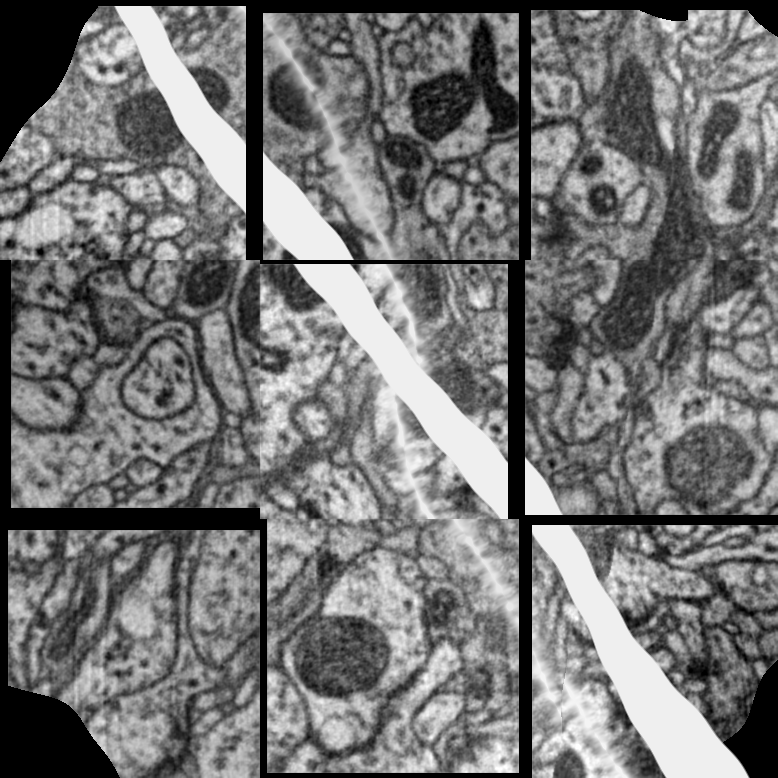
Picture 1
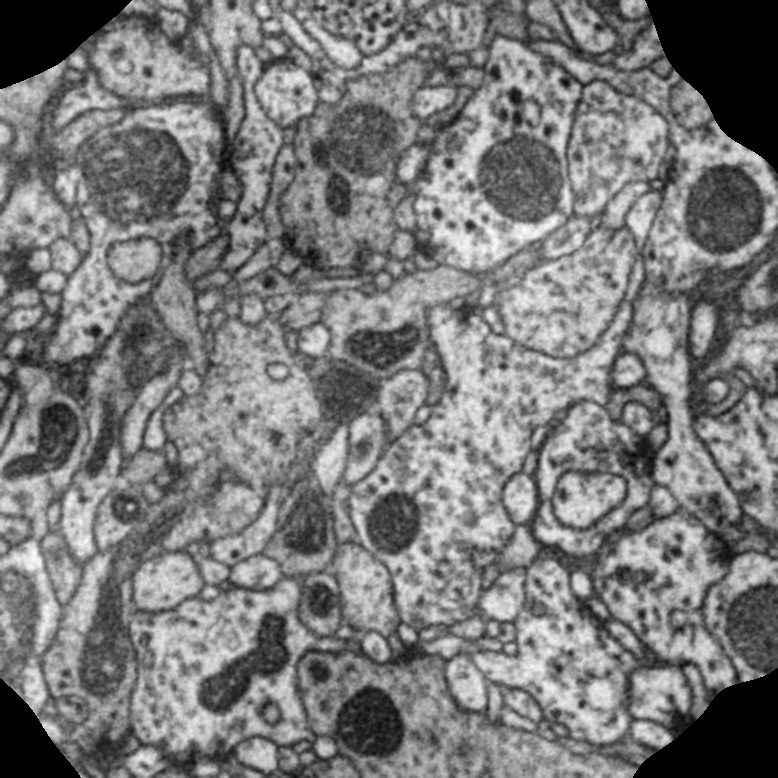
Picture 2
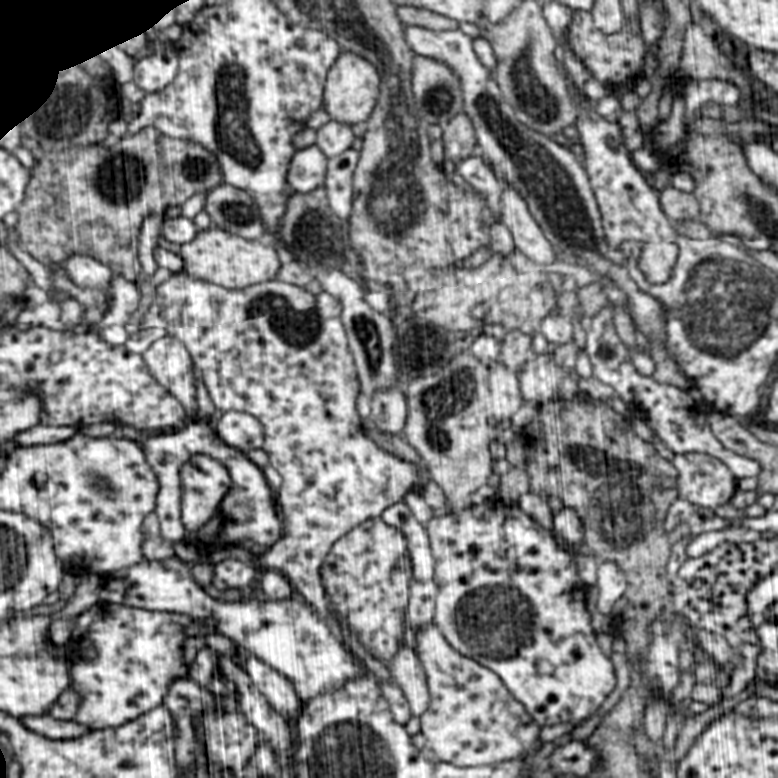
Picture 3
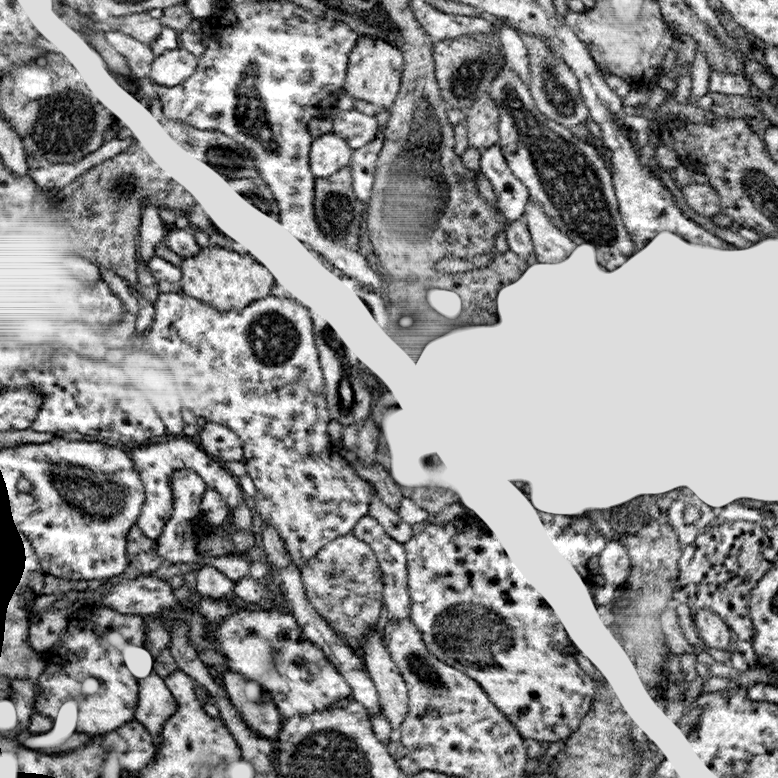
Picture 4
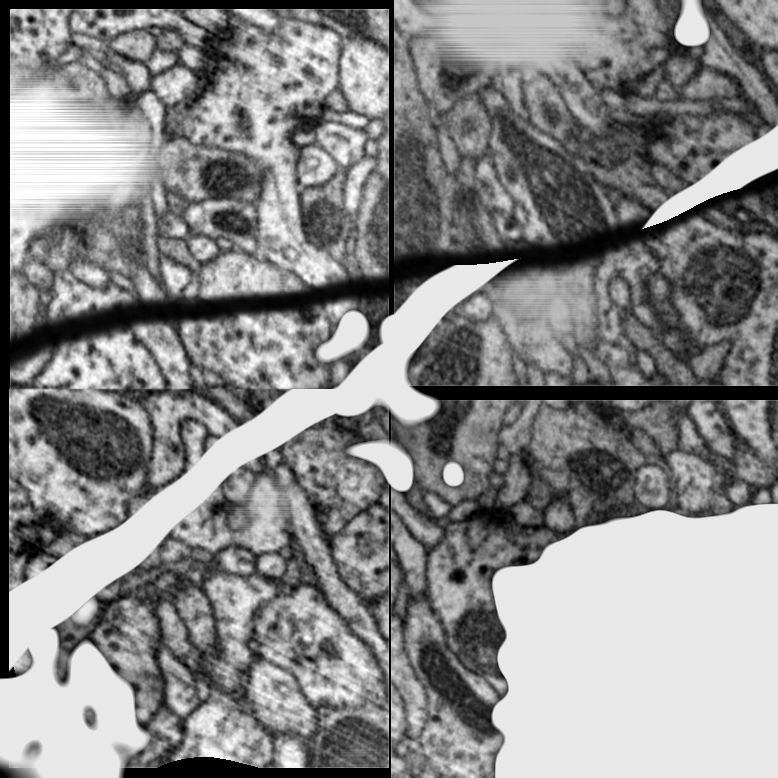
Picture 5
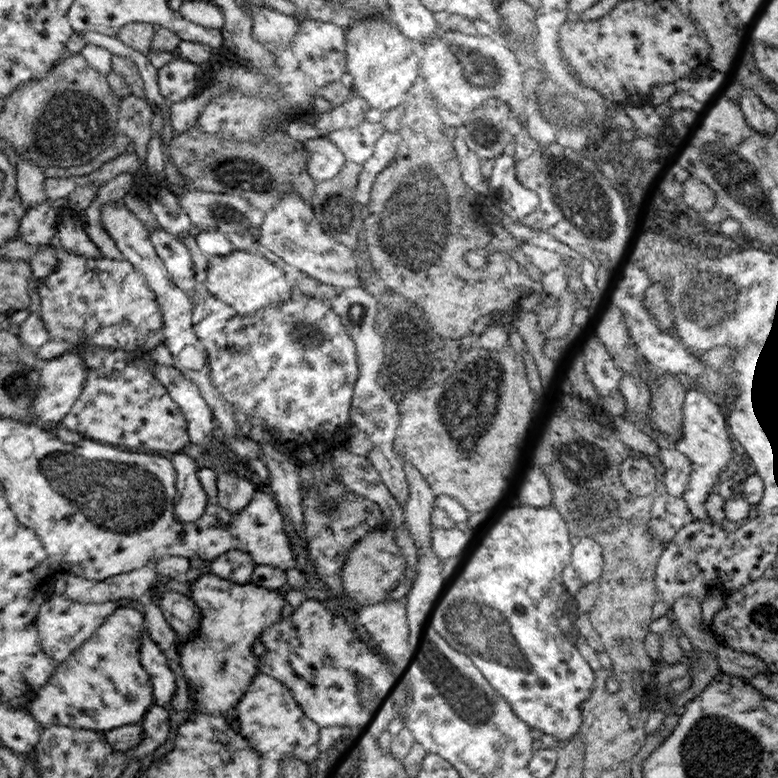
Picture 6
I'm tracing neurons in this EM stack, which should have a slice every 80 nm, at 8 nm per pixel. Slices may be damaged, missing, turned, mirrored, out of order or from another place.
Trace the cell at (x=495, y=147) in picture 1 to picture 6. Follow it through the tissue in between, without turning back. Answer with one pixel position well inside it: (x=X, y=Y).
(x=379, y=58)

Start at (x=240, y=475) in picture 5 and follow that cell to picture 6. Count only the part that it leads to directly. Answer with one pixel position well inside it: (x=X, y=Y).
(x=236, y=493)

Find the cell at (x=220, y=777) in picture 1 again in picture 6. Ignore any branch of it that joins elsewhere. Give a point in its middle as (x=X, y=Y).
(x=456, y=714)

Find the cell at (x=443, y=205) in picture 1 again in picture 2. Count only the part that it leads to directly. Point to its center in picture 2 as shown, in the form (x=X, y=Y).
(x=259, y=571)

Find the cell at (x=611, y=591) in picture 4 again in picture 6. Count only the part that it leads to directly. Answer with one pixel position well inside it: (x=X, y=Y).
(x=588, y=559)

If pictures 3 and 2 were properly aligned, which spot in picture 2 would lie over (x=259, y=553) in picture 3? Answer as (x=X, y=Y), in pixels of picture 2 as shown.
(x=606, y=408)

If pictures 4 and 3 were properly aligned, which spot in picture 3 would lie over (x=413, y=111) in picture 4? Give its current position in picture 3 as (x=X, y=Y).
(x=390, y=122)

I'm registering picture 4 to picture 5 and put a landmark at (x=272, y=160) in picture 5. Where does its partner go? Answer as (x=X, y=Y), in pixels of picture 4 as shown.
(x=283, y=146)

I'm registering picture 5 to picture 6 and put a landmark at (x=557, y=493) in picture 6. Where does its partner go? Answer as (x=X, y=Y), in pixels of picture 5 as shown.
(x=580, y=510)

